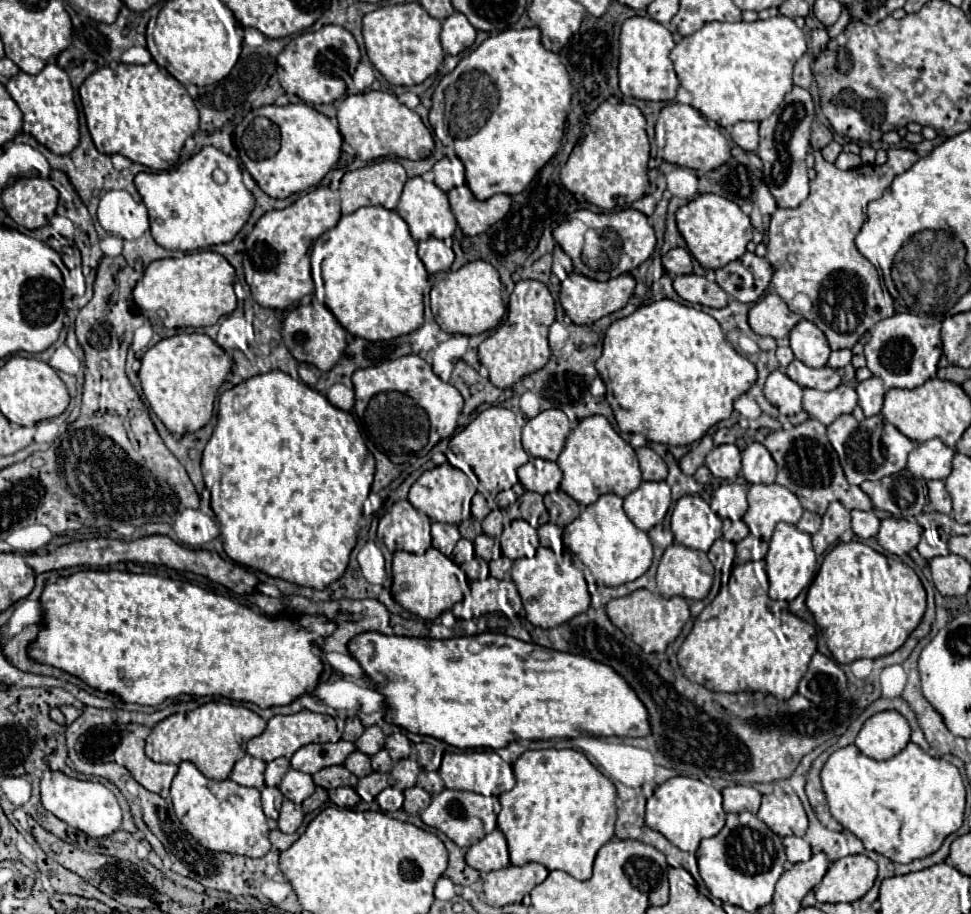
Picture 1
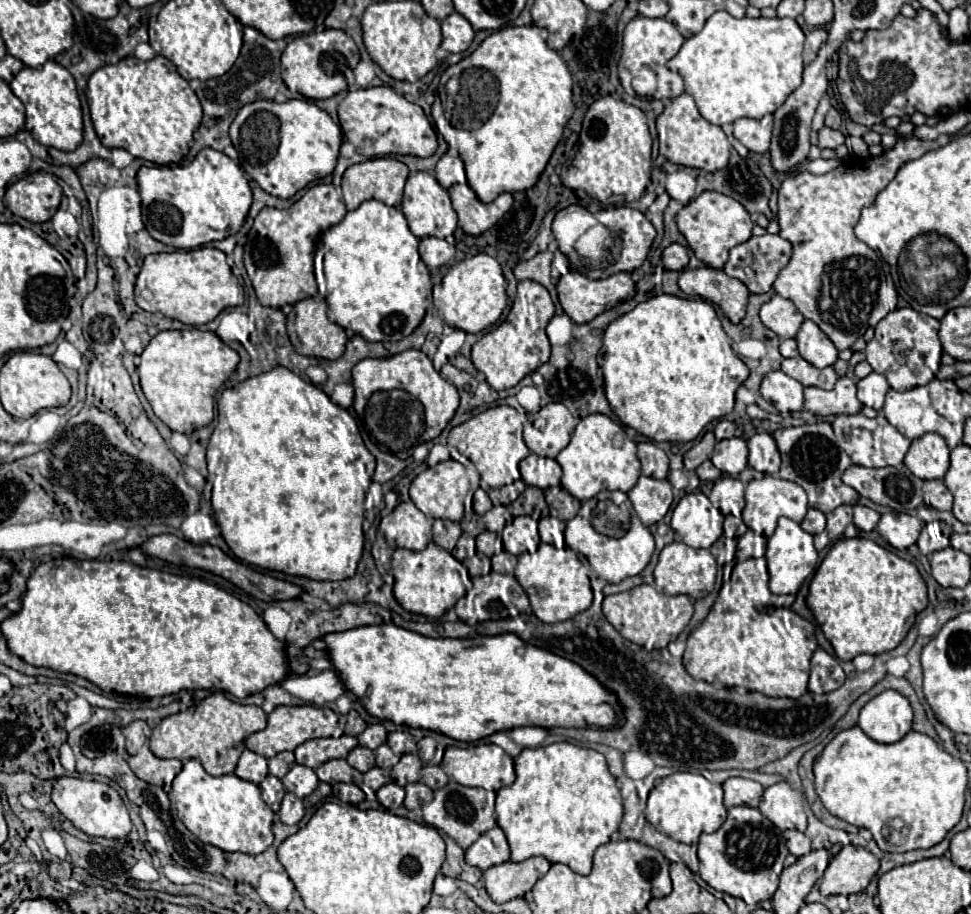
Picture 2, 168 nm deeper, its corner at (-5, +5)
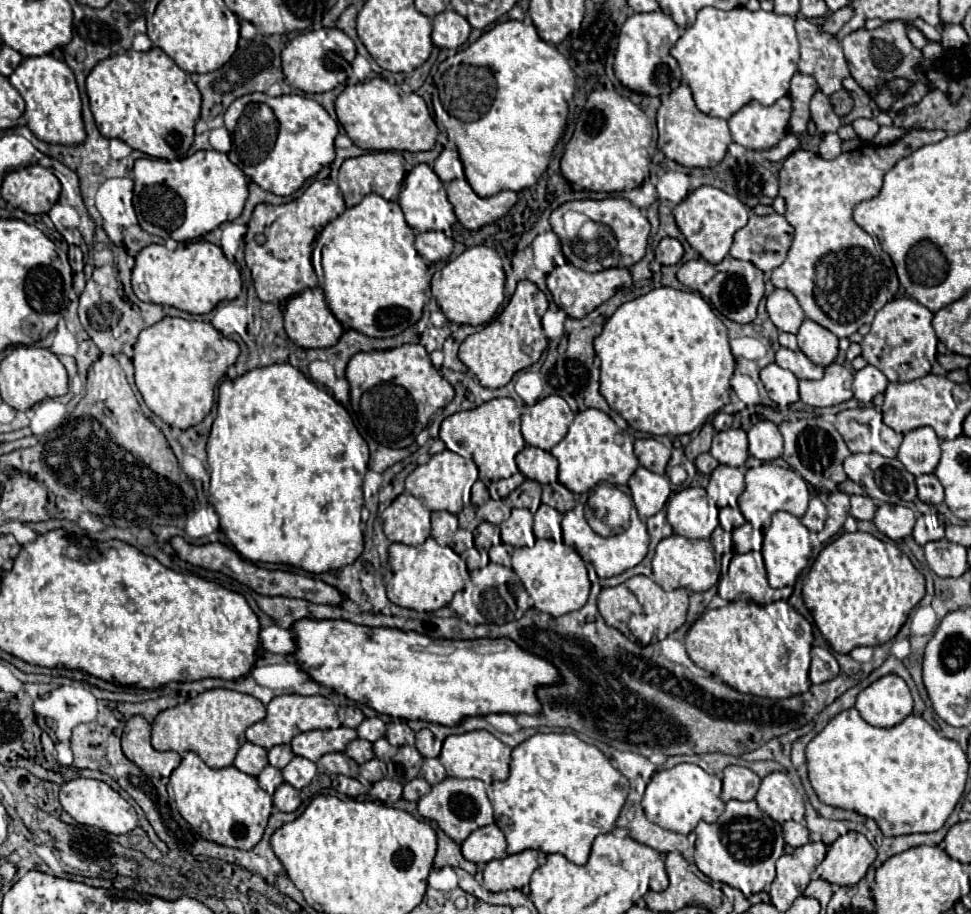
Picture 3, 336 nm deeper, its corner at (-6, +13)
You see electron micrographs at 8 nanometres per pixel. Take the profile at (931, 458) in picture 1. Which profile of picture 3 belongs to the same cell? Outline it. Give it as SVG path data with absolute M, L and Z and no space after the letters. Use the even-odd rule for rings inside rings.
M919 427L903 435L897 459L913 475L933 473L939 463L939 439L931 427Z

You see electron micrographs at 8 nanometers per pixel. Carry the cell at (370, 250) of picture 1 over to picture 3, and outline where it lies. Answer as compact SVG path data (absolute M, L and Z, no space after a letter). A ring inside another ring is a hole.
M371 193L359 205L345 209L335 221L331 221L319 235L323 243L323 293L329 309L345 329L355 329L367 337L395 337L407 327L413 327L430 299L431 275L427 261L415 251L413 229L405 223L403 211L397 203L385 201Z

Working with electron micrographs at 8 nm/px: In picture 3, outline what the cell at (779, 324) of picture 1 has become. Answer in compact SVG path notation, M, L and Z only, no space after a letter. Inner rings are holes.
M775 289L767 297L767 313L775 323L775 327L787 333L797 333L797 329L805 319L801 305L797 303L795 295L787 289Z

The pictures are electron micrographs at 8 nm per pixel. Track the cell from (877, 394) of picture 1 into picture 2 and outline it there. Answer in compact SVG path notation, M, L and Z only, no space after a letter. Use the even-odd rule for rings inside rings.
M870 373L868 377L858 381L858 399L862 405L872 407L876 411L882 409L884 405L884 397L890 391L890 385L886 381L886 377L882 377L880 373Z

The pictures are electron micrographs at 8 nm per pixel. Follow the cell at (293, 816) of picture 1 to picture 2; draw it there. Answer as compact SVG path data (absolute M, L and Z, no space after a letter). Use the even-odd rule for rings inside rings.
M286 793L280 809L280 821L284 825L296 825L304 817L304 805L302 799L298 799L294 793Z

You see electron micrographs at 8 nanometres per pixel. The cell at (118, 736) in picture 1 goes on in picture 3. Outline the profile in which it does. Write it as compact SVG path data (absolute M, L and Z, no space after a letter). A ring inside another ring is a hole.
M141 715L131 717L123 729L123 739L121 739L123 753L139 769L143 769L145 775L167 781L171 771L181 763L181 757L175 751L167 753L155 751L151 747L149 735L151 735L151 725Z

